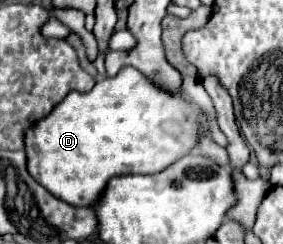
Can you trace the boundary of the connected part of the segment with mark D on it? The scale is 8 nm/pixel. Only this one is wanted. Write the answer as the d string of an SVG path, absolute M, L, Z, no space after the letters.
M123 67L115 77L105 77L95 83L91 91L71 91L53 111L25 129L25 155L27 171L49 193L69 205L91 207L97 193L103 191L107 181L115 175L131 173L157 173L167 165L187 155L195 147L195 133L199 127L199 111L183 95L163 93L151 85L133 67Z

